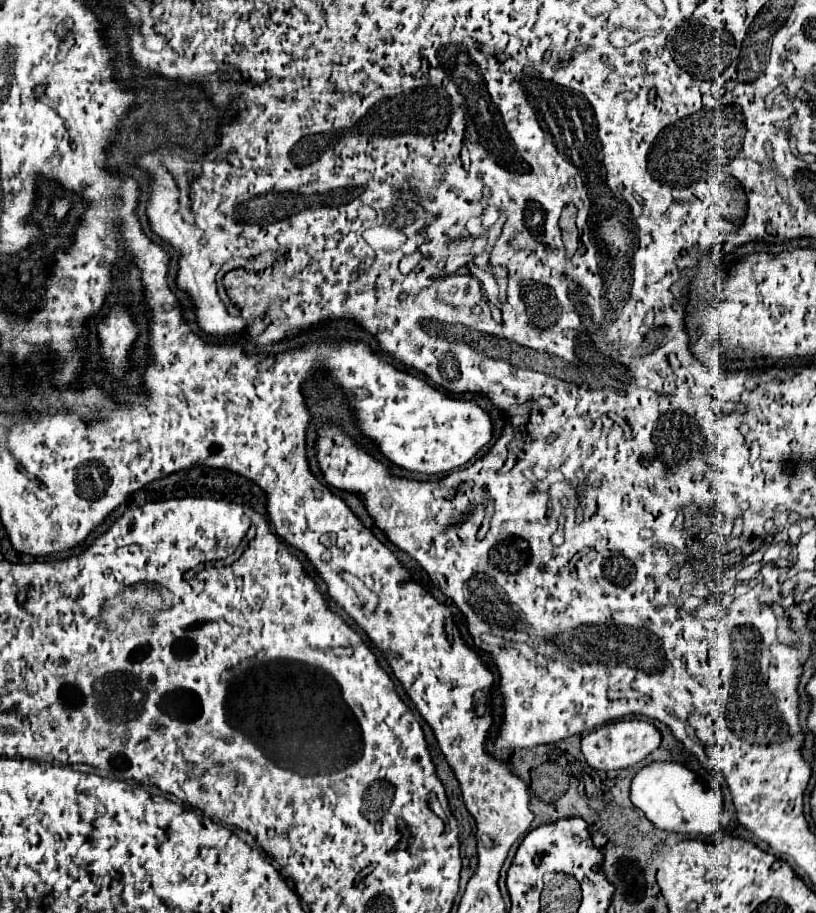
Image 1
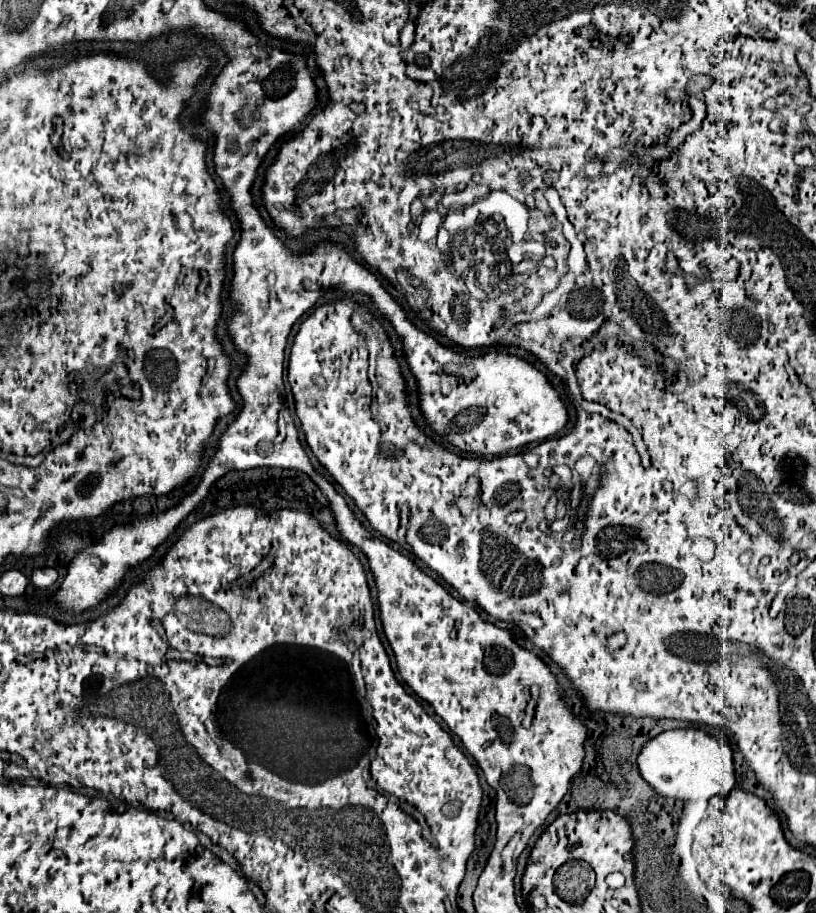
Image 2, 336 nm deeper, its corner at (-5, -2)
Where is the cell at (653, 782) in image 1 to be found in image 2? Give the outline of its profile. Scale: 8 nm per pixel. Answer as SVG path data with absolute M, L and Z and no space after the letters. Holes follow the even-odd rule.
M671 729L663 731L657 737L649 739L639 757L639 771L647 783L659 791L663 797L673 799L709 799L713 795L725 795L735 785L735 765L733 765L733 751L726 737L719 741L705 733L703 729Z

